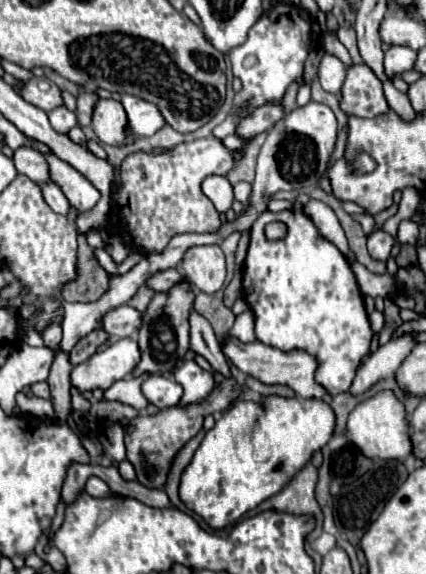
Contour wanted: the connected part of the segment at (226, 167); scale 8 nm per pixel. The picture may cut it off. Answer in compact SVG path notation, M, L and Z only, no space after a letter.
M205 137L191 143L181 143L171 149L153 149L153 151L137 151L127 155L119 167L120 177L117 187L111 189L113 215L119 217L123 225L123 237L131 239L131 245L141 253L161 253L169 245L169 239L177 233L209 233L217 231L221 225L219 213L213 203L201 193L201 181L207 175L227 175L233 167L233 151L225 149L219 139Z

